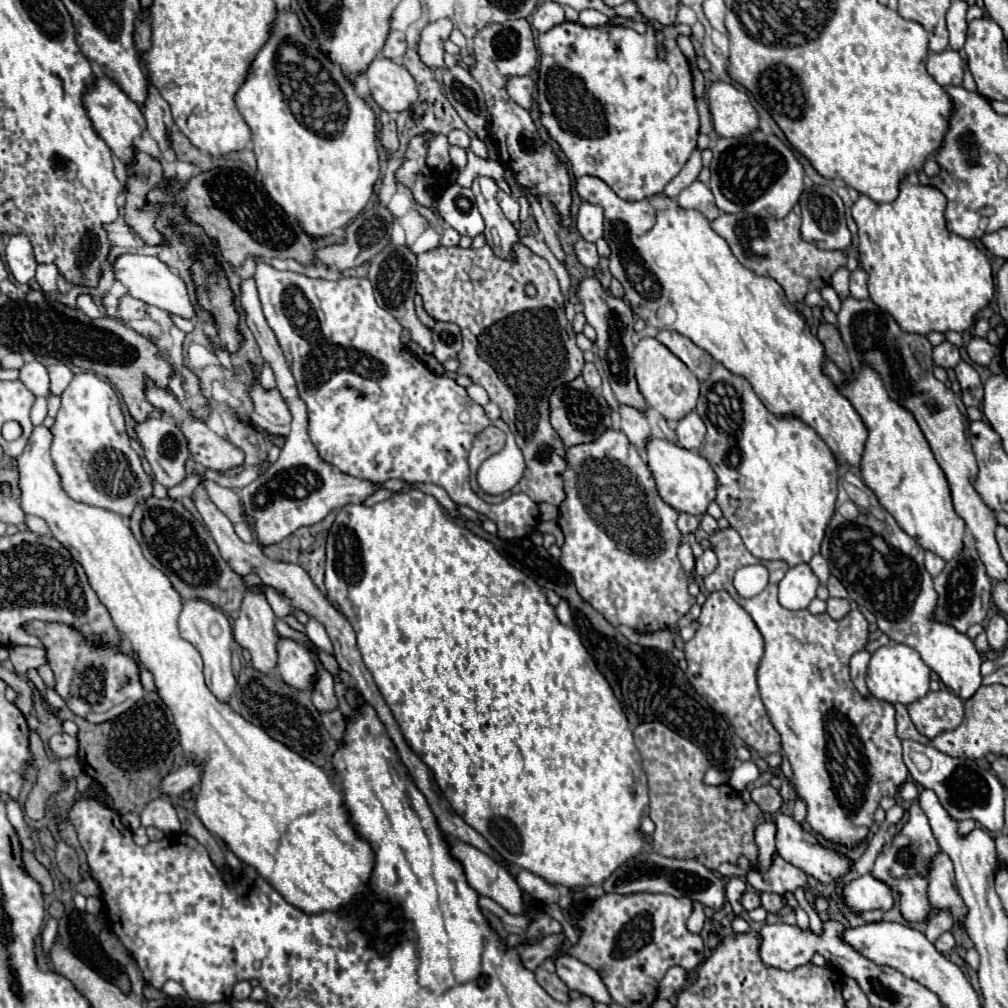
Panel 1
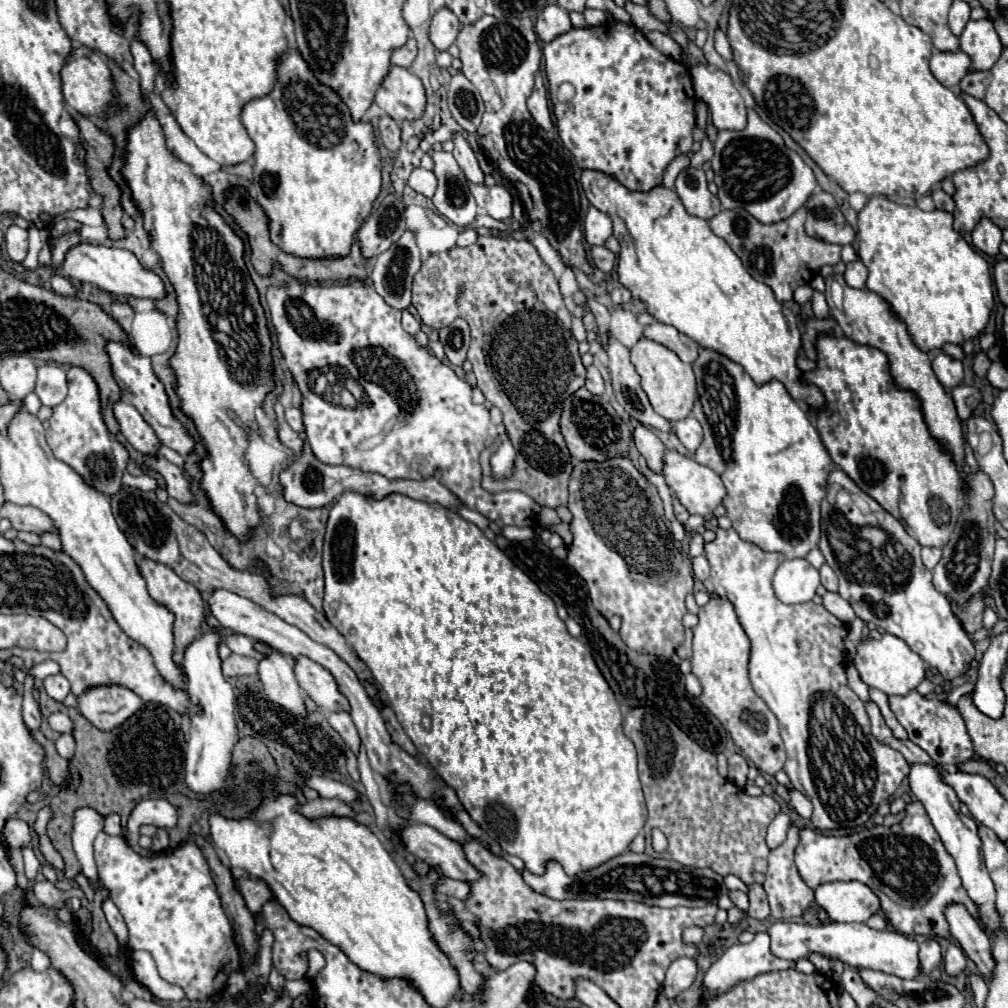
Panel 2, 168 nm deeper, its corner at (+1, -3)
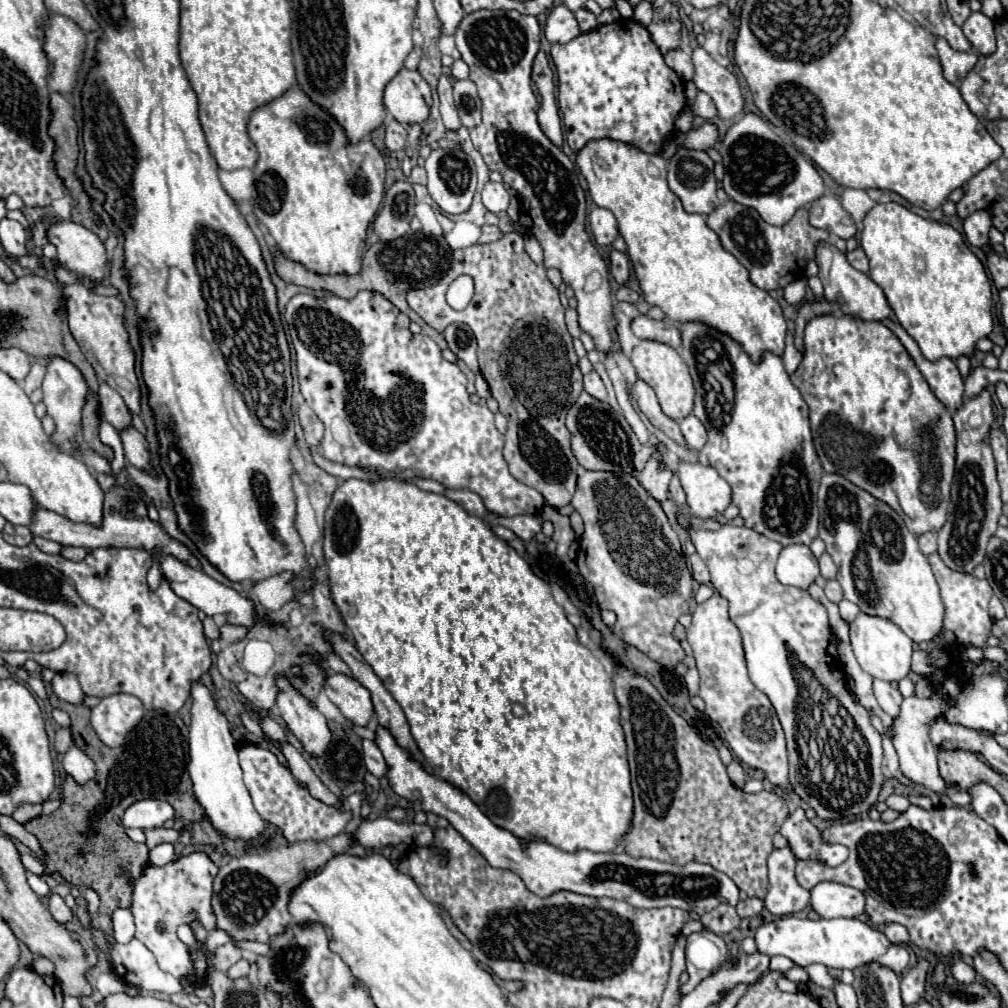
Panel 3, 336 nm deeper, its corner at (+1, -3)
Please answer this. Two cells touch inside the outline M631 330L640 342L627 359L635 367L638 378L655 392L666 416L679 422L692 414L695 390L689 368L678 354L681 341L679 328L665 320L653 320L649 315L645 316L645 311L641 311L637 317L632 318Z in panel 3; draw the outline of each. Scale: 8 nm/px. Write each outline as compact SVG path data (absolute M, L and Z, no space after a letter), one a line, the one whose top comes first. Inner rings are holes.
M645 311L632 318L631 330L639 339L662 342L679 351L681 341L679 328L665 320L653 320L649 315L645 316Z
M640 339L639 344L633 348L627 359L635 367L638 378L648 384L655 392L666 416L679 422L692 414L695 397L693 380L687 364L677 350L662 342Z

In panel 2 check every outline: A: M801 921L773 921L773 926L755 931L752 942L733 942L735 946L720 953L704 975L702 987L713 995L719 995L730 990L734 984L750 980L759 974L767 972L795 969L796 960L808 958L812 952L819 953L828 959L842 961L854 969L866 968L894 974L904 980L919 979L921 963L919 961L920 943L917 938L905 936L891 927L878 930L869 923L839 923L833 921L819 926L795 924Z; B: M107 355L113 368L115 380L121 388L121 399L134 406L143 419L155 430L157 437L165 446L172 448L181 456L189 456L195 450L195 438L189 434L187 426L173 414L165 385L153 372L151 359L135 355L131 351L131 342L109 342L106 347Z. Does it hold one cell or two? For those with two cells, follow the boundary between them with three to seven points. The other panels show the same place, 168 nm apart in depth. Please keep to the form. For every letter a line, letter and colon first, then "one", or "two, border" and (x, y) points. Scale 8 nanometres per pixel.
A: two, border (764, 930), (770, 937), (770, 950), (779, 957), (795, 961)
B: one

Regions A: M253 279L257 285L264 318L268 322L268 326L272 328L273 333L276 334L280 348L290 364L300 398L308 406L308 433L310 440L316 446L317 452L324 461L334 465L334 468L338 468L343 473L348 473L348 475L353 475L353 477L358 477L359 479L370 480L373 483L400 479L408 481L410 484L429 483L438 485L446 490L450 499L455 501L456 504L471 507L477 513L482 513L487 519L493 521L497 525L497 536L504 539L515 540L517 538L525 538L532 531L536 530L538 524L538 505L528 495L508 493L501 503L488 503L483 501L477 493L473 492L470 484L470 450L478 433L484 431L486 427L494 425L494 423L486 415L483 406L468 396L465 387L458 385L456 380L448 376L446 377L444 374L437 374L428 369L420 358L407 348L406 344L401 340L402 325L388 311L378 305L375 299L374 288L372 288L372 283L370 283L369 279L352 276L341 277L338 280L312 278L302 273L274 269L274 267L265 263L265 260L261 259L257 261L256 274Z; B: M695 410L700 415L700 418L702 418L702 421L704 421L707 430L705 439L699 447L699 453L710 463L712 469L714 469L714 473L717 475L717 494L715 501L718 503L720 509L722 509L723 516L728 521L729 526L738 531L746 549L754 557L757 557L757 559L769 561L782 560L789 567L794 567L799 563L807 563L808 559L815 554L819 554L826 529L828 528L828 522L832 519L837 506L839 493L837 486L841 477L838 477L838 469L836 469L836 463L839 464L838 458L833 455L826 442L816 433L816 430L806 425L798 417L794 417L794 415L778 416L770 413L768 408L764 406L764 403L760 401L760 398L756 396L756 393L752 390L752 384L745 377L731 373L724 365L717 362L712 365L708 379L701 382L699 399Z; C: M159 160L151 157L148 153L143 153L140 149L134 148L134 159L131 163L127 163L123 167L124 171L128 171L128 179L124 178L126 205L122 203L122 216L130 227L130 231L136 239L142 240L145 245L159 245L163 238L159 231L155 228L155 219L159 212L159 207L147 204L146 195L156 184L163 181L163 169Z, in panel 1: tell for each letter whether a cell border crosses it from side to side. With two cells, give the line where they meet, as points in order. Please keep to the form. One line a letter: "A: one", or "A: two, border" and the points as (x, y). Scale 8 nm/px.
A: one
B: one
C: one

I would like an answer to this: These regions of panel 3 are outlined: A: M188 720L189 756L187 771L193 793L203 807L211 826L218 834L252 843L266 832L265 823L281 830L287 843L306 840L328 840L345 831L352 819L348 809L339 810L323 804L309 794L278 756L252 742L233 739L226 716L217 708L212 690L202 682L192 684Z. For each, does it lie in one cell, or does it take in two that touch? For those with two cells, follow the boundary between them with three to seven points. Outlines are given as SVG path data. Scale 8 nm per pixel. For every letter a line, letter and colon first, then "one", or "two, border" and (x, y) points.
A: two, border (239, 742), (237, 756), (242, 781), (254, 809), (266, 822)

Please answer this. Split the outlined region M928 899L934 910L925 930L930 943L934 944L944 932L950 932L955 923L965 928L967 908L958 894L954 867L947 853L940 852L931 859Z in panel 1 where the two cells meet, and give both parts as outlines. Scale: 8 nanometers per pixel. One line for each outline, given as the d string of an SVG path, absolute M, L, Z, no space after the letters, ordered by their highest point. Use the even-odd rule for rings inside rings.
M940 852L931 859L929 865L928 899L933 910L948 910L955 923L965 928L967 908L958 894L955 872L950 856Z
M935 910L927 920L925 937L934 944L944 932L950 932L955 924L955 918L948 910Z

